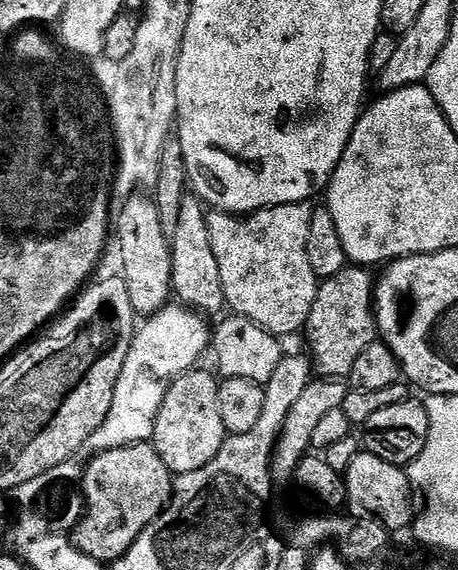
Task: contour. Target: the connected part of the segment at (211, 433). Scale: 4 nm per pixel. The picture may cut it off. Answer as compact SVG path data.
M201 369L188 370L169 383L169 391L165 394L159 416L155 420L151 444L159 456L163 456L163 464L167 464L169 473L174 476L195 472L211 464L227 437L223 428L223 416L219 412L218 379L213 379L207 371Z

